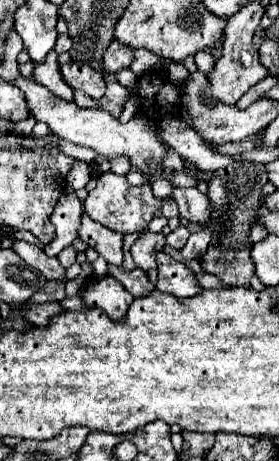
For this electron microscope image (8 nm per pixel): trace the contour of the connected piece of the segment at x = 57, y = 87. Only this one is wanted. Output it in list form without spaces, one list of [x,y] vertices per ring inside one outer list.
[[[51,52],[45,60],[45,64],[35,64],[35,74],[33,78],[43,84],[45,88],[49,88],[55,96],[73,102],[73,90],[65,84],[61,72],[59,72],[59,64],[57,64],[57,52]]]

